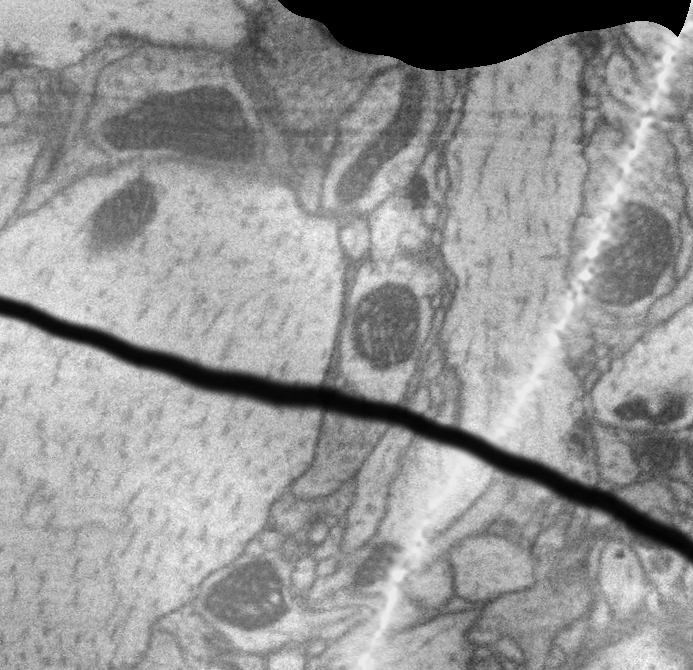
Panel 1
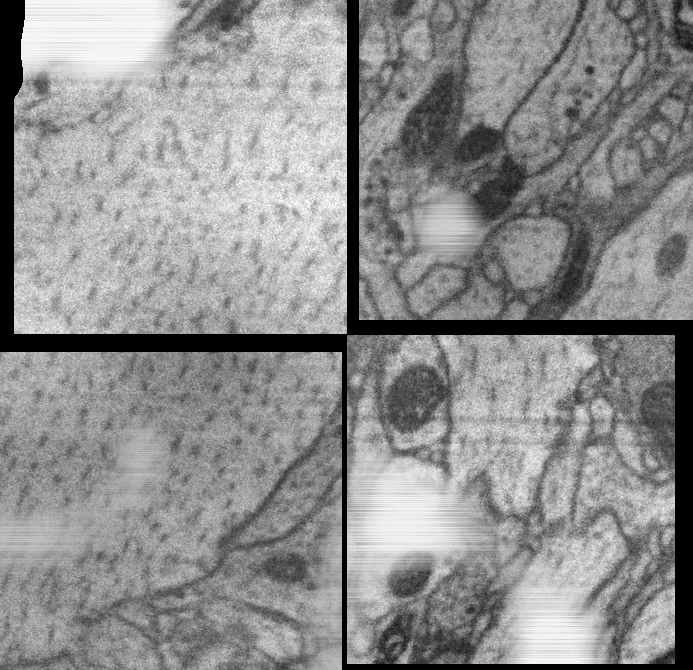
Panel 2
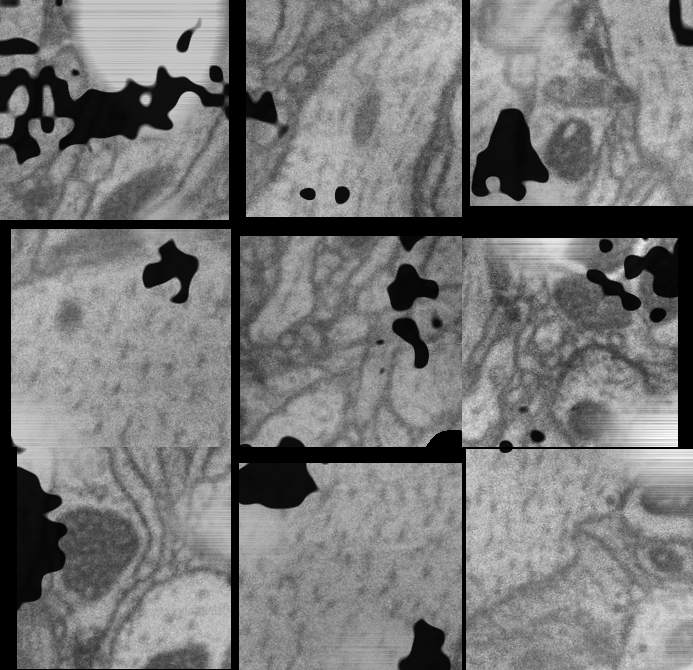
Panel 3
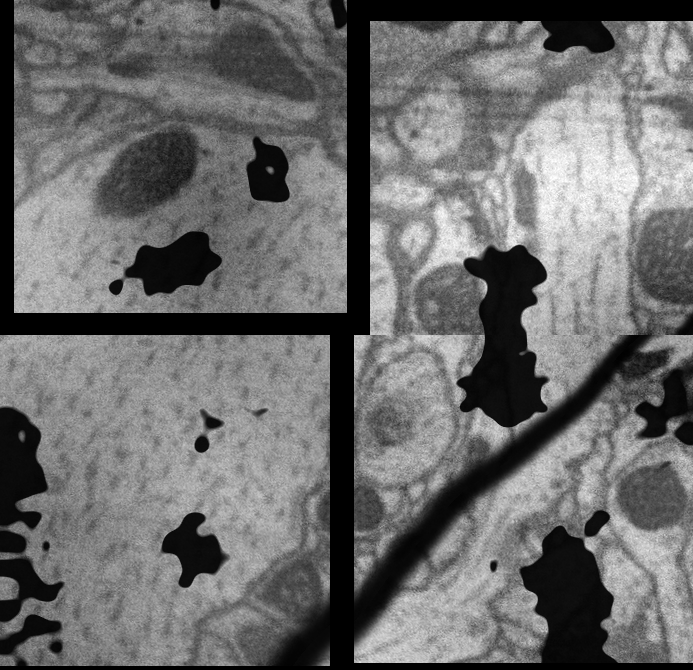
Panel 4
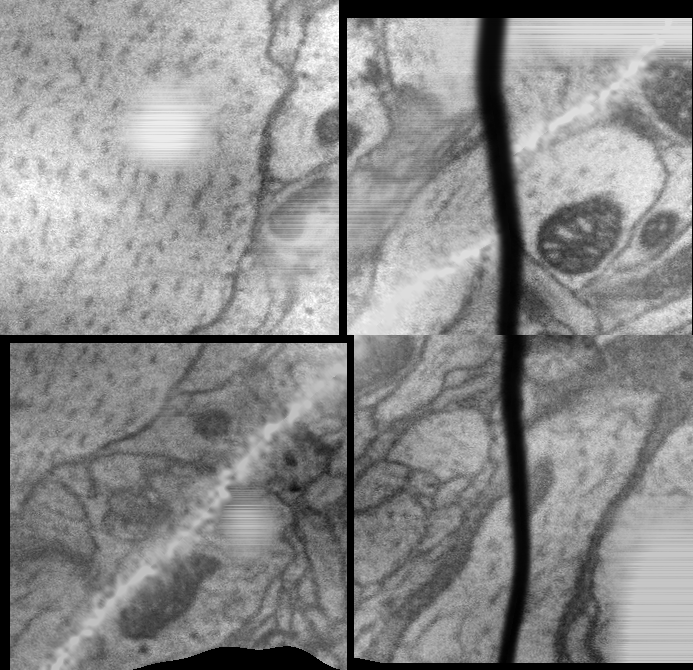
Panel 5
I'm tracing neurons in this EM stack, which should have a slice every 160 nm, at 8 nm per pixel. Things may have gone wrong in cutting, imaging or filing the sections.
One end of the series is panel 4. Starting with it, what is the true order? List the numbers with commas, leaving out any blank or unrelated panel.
4, 1, 3, 5, 2

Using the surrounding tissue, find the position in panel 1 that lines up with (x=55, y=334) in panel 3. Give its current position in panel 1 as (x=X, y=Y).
(x=119, y=212)

